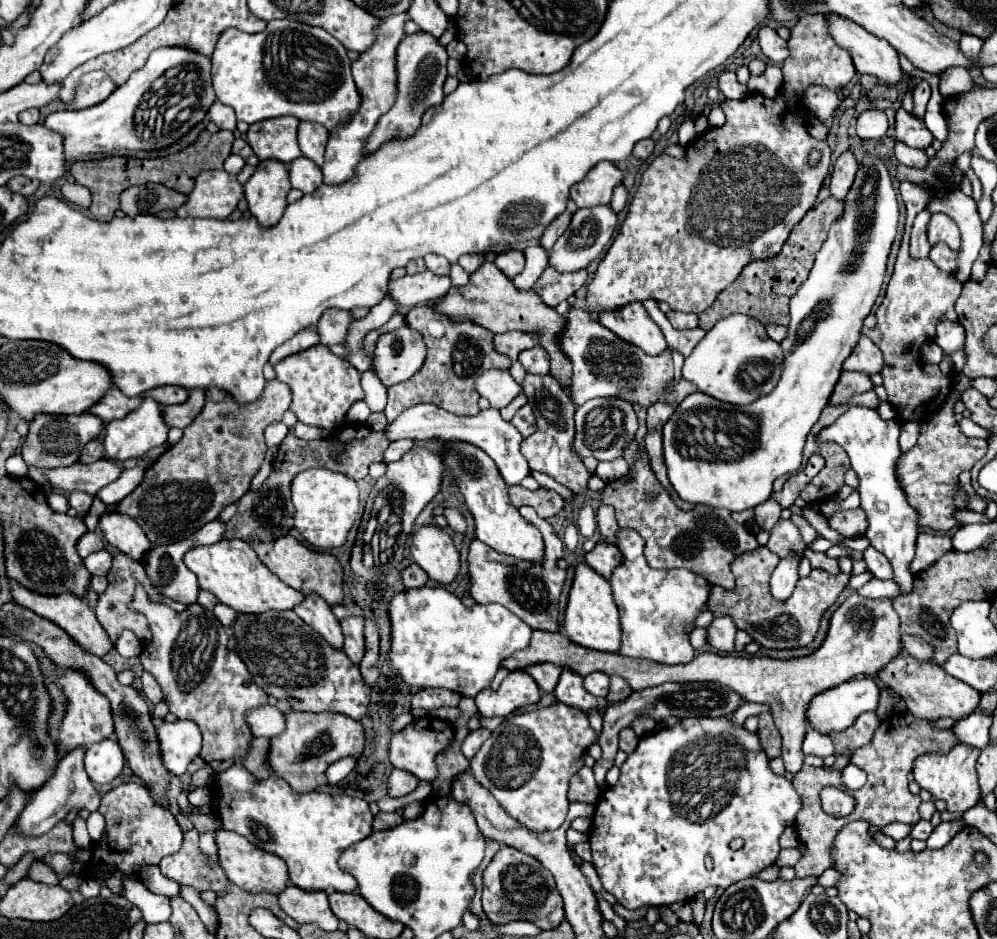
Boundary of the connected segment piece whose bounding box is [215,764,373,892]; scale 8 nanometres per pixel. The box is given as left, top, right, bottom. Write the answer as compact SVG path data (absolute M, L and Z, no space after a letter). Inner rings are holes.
M233 764L219 778L217 812L227 830L249 838L265 852L277 854L289 866L291 882L307 892L357 892L355 878L339 868L339 856L373 832L369 804L347 794L291 794L281 778L255 780L241 764Z

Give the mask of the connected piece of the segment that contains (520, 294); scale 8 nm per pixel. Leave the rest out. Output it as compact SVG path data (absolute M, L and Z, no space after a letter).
M485 262L475 274L471 274L469 284L451 288L445 298L435 304L437 310L443 310L453 320L473 320L491 332L505 332L505 330L521 330L539 336L539 346L549 354L551 360L551 376L559 382L563 390L571 386L571 362L559 348L559 338L567 328L567 320L555 312L555 308L541 302L541 298L533 290L517 290L513 282L493 264Z

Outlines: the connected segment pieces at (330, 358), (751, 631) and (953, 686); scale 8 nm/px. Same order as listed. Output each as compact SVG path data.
M323 344L283 358L275 364L275 374L277 380L285 382L291 388L293 402L289 410L297 416L299 422L309 426L333 430L343 422L349 408L357 400L363 400L363 390L359 384L361 374L345 358L331 354L329 348Z
M767 548L739 556L733 562L733 574L737 576L737 586L733 590L711 586L707 610L711 610L713 616L731 616L731 620L739 630L745 630L753 638L753 642L765 648L775 648L775 650L803 648L813 642L823 614L835 604L835 600L847 588L849 574L841 572L833 576L823 570L811 570L808 576L798 580L789 600L779 602L771 598L769 592L769 578L777 562L779 558L771 554Z
M897 654L885 668L879 670L877 678L887 688L897 692L901 696L901 700L905 700L907 710L913 716L927 718L927 720L939 720L939 718L945 718L945 716L961 720L961 718L969 716L977 708L979 698L981 698L977 690L973 690L965 682L949 676L943 668L933 664L931 660L921 662L921 660L917 660L917 658L909 656L909 654Z

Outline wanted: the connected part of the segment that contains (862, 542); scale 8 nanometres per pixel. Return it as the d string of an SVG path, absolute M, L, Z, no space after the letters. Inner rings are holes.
M867 536L841 538L841 544L843 544L845 548L851 548L851 550L857 550L857 552L863 552L863 550L869 546L869 538L867 538Z

